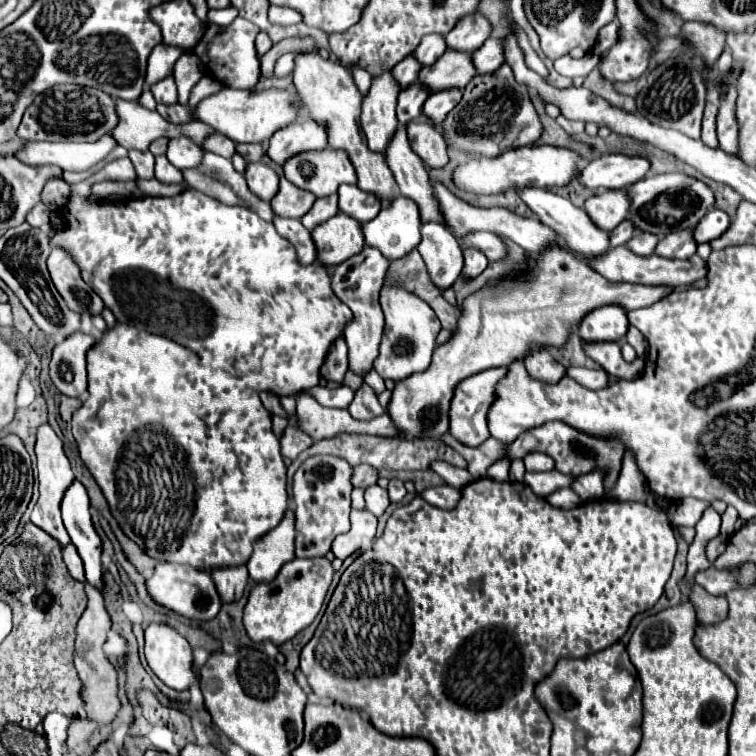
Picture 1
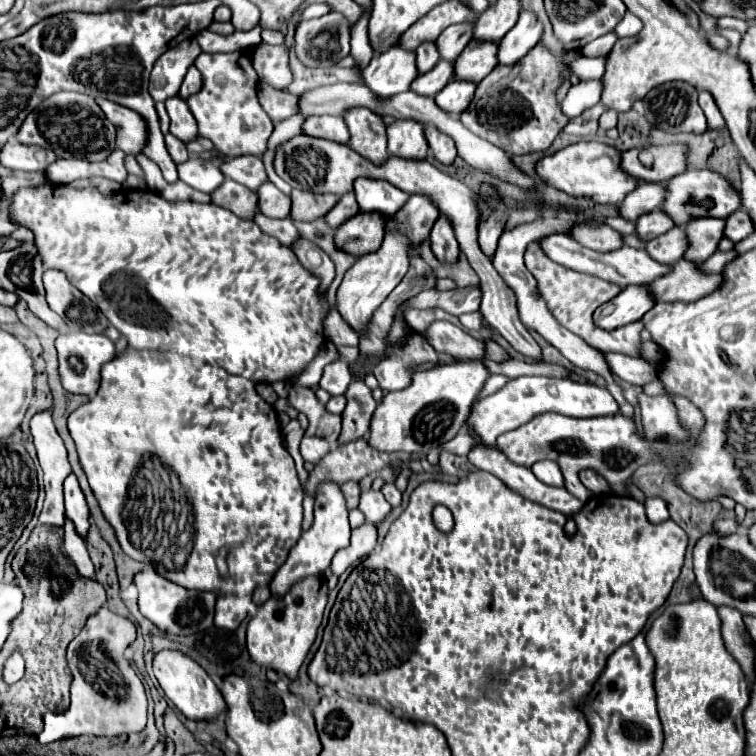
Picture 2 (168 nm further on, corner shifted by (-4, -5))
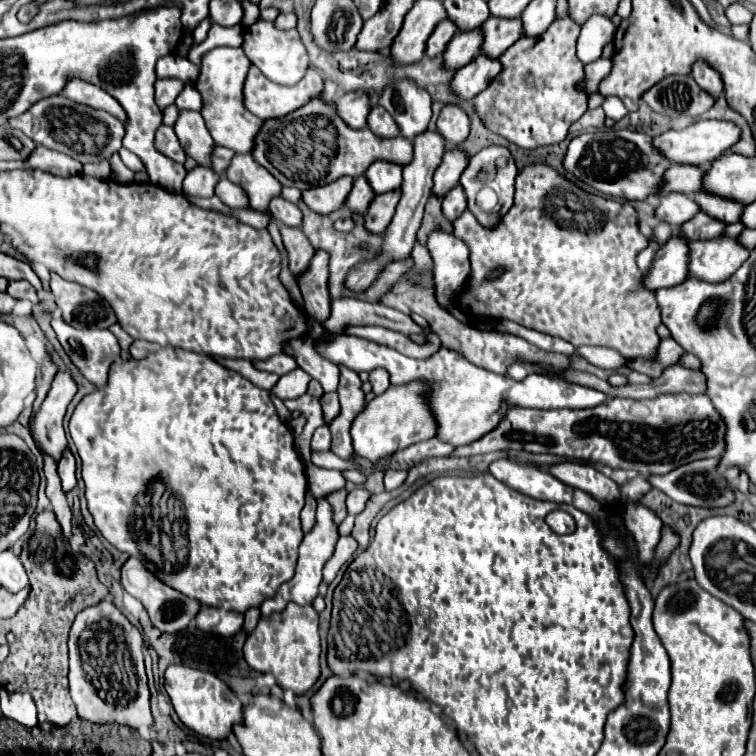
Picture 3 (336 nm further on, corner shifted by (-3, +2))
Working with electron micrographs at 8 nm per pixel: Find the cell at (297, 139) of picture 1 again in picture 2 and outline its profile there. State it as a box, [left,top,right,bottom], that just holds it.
[303,115,349,143]

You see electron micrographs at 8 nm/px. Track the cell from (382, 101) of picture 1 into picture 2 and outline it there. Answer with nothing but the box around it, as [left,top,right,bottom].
[363,45,419,97]

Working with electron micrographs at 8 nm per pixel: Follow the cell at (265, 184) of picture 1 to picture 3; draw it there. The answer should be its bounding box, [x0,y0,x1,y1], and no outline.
[268,196,302,226]

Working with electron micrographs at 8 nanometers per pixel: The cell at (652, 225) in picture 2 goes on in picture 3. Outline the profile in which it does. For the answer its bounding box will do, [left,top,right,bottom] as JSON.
[654,192,698,226]

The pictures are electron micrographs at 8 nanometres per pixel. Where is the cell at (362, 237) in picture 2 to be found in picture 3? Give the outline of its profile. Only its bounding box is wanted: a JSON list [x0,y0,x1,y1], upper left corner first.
[364,190,400,234]

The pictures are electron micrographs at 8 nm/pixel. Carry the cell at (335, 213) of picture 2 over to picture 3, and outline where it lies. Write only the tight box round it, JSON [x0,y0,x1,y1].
[344,176,374,212]

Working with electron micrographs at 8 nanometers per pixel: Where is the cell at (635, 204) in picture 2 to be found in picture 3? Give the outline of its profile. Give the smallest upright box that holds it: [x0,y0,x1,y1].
[660,164,704,196]

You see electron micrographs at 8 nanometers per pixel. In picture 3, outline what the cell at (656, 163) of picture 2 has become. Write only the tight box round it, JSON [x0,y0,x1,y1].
[652,120,740,168]

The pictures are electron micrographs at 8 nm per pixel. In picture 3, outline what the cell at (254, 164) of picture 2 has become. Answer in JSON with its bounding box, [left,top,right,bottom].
[226,154,282,210]

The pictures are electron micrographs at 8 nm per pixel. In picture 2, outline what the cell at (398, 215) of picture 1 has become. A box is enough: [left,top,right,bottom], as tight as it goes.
[387,195,439,247]

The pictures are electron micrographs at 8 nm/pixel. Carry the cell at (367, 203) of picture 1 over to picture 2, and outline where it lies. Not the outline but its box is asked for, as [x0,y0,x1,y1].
[355,177,409,217]

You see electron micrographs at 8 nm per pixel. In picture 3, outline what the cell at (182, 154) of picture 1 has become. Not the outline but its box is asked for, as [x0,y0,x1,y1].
[184,166,220,196]

